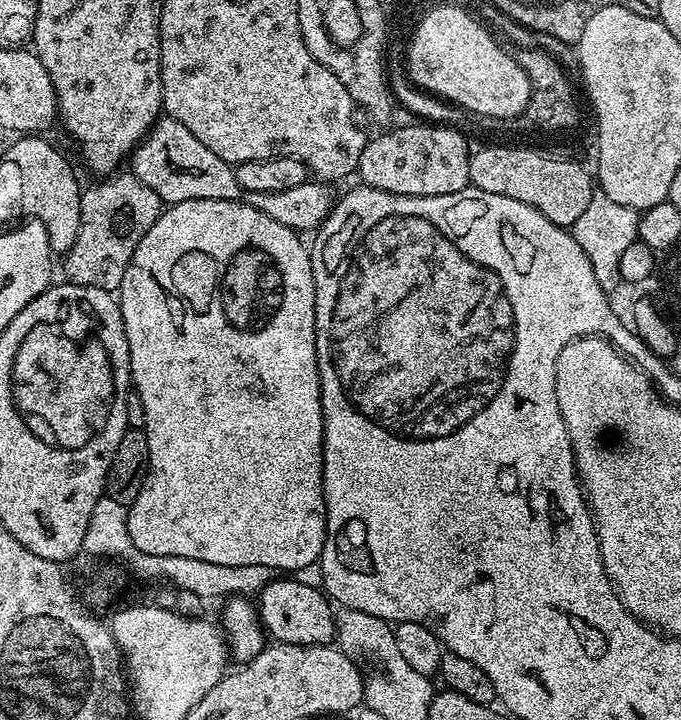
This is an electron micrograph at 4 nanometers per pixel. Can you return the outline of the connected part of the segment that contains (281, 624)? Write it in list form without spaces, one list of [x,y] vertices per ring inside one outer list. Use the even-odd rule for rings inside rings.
[[[273,578],[258,593],[258,611],[264,631],[273,641],[298,646],[332,644],[336,640],[336,612],[333,601],[320,588],[306,586],[294,578]]]

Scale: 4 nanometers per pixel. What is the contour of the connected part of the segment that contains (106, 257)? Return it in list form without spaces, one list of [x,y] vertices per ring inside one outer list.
[[[113,174],[101,179],[93,188],[85,187],[80,193],[80,225],[74,246],[63,257],[67,283],[94,286],[98,290],[115,293],[126,266],[138,250],[138,242],[146,238],[146,230],[154,226],[162,211],[162,202],[150,186],[131,174]]]

